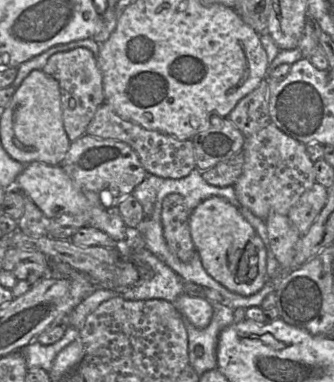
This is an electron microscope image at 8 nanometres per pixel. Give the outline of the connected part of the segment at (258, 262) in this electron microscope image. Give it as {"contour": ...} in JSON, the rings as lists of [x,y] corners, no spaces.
{"contour":[[[220,196],[202,201],[190,214],[192,242],[206,272],[241,296],[258,292],[267,282],[267,253],[262,239],[235,206]]]}

